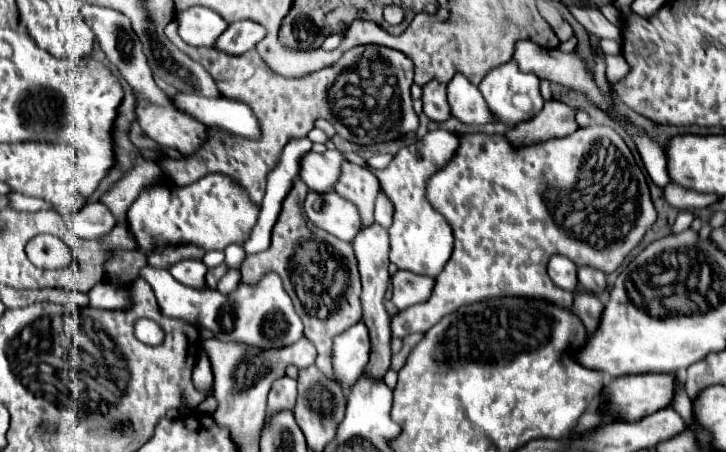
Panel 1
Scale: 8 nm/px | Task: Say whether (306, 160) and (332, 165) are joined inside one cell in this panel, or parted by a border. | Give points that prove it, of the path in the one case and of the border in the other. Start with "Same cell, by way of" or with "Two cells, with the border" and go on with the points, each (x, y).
Same cell, by way of (319, 165)

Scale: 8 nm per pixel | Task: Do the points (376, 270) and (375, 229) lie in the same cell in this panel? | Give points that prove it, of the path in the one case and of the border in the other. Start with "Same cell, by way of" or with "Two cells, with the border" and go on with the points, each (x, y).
Same cell, by way of (370, 252)

